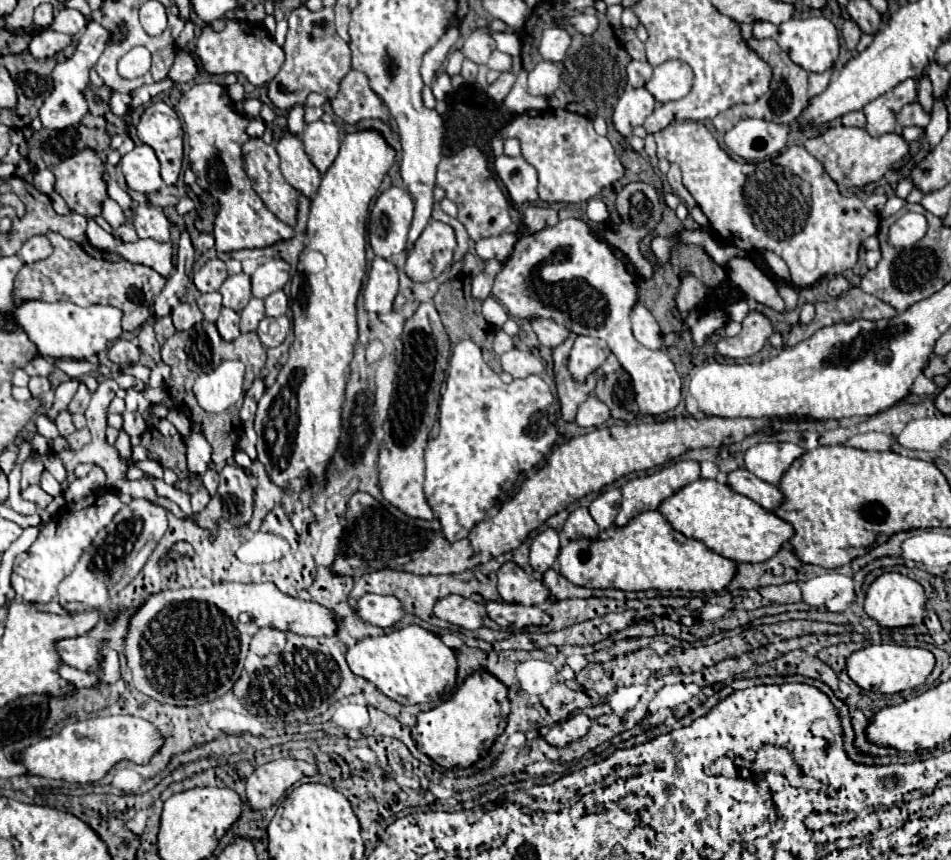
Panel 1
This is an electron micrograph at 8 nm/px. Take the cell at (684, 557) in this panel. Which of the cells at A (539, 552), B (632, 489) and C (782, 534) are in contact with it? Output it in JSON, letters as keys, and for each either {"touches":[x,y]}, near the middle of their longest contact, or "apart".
{"A":{"touches":[557,557]},"B":{"touches":[634,516]},"C":{"touches":[695,538]}}

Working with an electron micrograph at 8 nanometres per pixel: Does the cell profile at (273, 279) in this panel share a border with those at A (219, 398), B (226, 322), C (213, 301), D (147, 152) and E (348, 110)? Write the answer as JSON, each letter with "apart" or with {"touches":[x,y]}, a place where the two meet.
{"A":"apart","B":"apart","C":"apart","D":"apart","E":"apart"}

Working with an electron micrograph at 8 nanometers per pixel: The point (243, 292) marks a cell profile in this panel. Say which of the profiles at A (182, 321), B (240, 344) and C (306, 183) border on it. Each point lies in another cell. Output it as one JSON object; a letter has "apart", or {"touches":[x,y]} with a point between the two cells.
{"A":"apart","B":"apart","C":"apart"}

